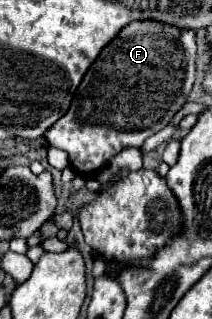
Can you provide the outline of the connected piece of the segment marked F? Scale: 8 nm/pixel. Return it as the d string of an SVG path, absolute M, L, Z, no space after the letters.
M134 21L128 23L98 55L86 71L78 95L74 97L68 113L44 135L48 145L68 151L70 165L80 175L92 175L106 167L110 157L124 147L142 147L142 143L164 129L172 117L182 109L192 91L196 75L196 35L192 29L178 29L160 21Z

